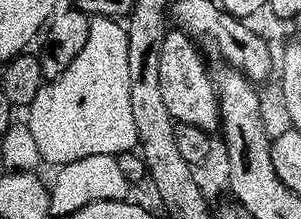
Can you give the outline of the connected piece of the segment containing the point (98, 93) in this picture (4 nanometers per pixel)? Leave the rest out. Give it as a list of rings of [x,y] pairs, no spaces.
[[[94,19],[89,25],[89,37],[87,38],[87,46],[83,46],[83,50],[79,54],[79,58],[75,58],[75,62],[71,62],[71,66],[58,79],[46,83],[39,90],[39,94],[35,98],[35,102],[27,109],[27,123],[31,130],[31,135],[35,138],[36,144],[39,146],[39,154],[42,161],[46,165],[57,164],[56,166],[64,166],[71,162],[79,162],[83,158],[91,158],[92,156],[116,156],[119,157],[124,152],[132,152],[138,147],[137,143],[137,127],[135,126],[135,113],[131,111],[131,58],[129,57],[129,33],[118,21]]]

